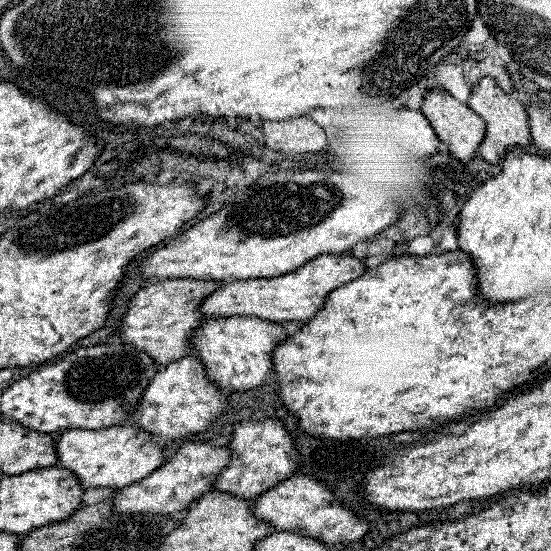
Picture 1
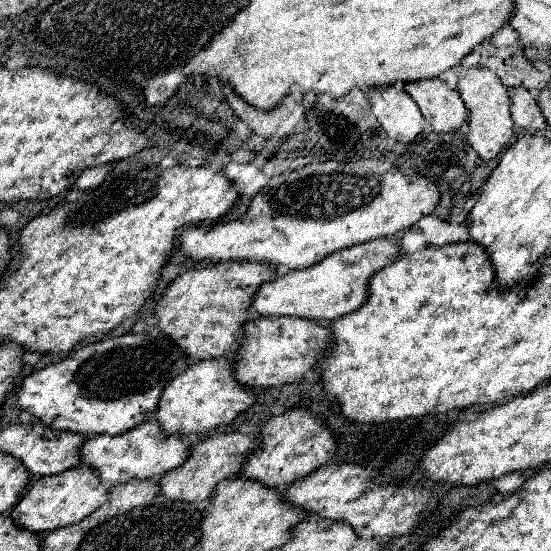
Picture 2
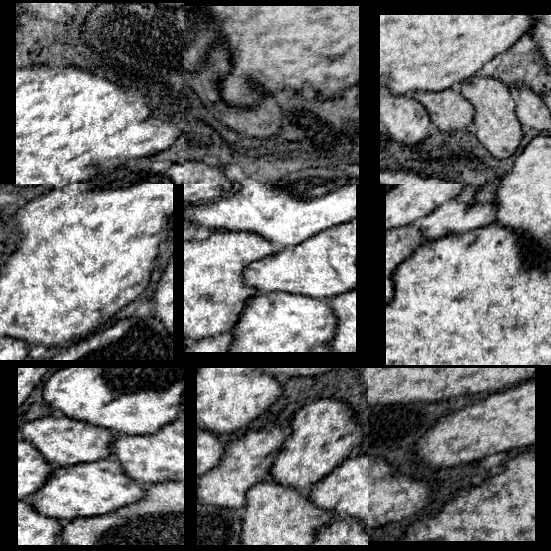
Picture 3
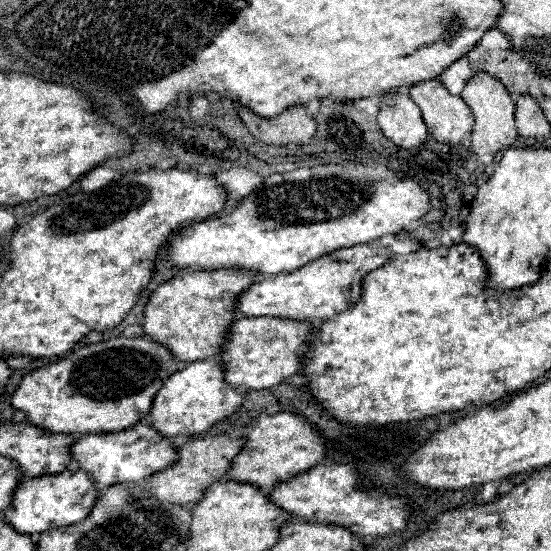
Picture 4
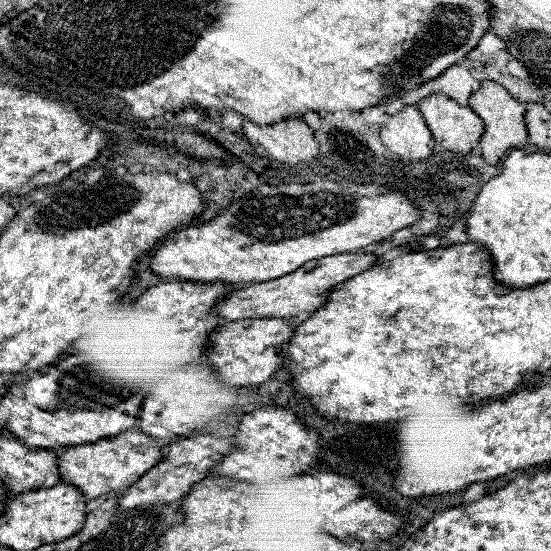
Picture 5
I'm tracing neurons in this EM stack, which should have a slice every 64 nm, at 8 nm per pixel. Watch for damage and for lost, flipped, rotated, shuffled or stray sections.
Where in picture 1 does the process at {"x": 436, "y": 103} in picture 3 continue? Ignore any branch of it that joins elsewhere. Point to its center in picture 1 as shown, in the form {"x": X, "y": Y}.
{"x": 462, "y": 130}

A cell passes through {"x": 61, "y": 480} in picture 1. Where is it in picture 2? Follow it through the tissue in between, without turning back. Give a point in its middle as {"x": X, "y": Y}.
{"x": 52, "y": 502}

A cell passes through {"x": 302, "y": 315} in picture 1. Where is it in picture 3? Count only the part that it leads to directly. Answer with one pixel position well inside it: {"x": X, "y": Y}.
{"x": 327, "y": 266}

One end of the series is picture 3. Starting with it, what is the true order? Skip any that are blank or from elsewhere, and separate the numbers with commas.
3, 2, 4, 5, 1

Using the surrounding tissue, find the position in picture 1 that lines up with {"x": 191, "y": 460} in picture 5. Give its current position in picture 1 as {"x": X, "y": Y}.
{"x": 203, "y": 468}

